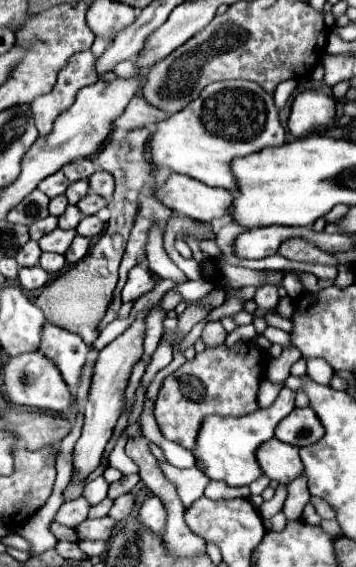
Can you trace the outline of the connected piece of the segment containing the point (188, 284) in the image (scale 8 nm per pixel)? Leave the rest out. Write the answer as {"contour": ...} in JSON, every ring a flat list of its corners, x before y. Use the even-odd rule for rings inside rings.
{"contour":[[201,278,197,281,186,281,179,284,179,287,175,287,175,291,179,291,185,301,199,301,201,297,205,297,215,288,213,282,207,281,205,278]]}

